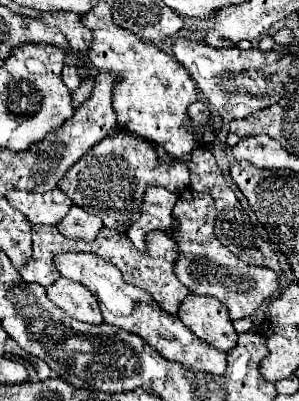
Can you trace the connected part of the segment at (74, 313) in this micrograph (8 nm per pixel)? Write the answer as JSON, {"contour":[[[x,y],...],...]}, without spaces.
{"contour":[[[58,278],[52,286],[46,288],[46,294],[56,306],[60,306],[68,316],[72,316],[76,320],[88,322],[88,324],[100,324],[102,322],[100,308],[98,308],[94,294],[88,292],[78,282]]]}

